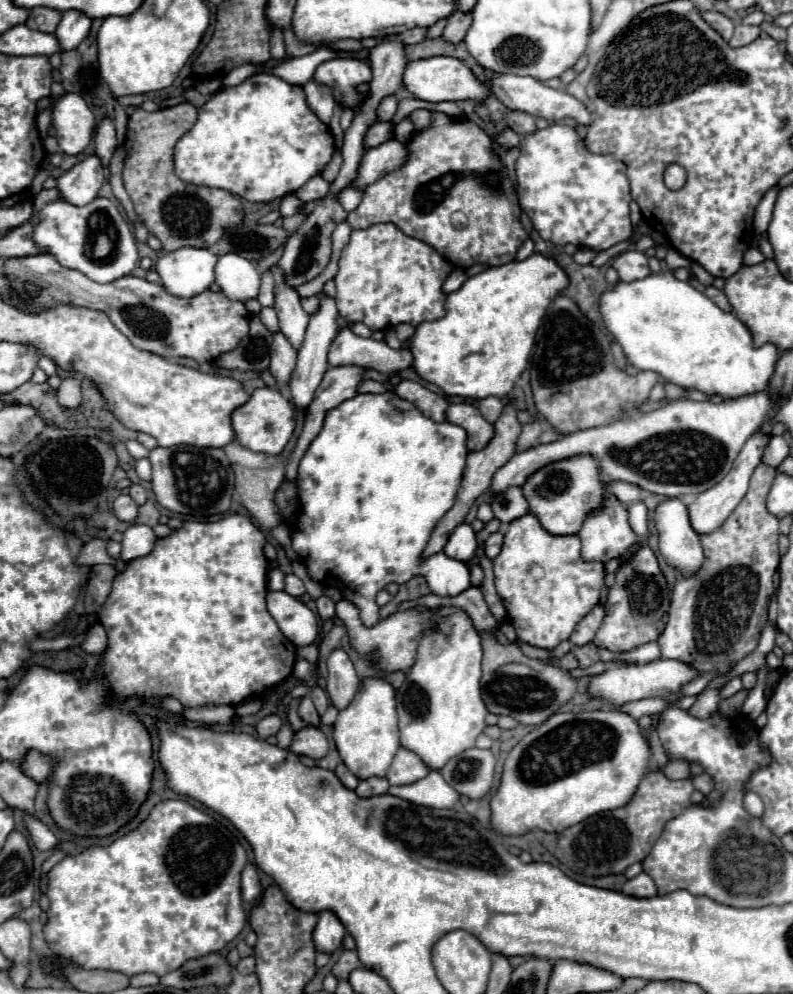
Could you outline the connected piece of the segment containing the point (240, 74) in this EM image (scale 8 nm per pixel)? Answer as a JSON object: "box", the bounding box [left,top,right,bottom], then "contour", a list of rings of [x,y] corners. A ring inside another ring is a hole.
{"box":[222,64,260,88],"contour":[[[242,64],[242,66],[234,68],[232,72],[228,72],[226,76],[222,76],[222,86],[224,86],[224,88],[226,88],[226,86],[236,86],[236,84],[240,84],[242,80],[250,78],[252,74],[256,74],[256,72],[260,72],[260,66],[256,66],[256,64]]]}

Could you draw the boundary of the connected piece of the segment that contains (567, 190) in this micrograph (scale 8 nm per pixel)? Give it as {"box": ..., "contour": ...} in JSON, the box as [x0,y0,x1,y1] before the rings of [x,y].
{"box":[516,124,632,252],"contour":[[[562,124],[526,134],[518,150],[522,152],[516,160],[520,206],[544,240],[600,252],[632,236],[628,210],[632,198],[620,160],[592,154],[576,130]]]}

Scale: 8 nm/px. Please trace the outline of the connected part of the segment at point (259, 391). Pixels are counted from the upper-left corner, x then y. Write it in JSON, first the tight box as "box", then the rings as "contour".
{"box":[232,388,294,456],"contour":[[[256,388],[250,396],[250,400],[242,406],[238,406],[232,412],[232,428],[236,434],[236,442],[252,452],[264,452],[278,456],[282,454],[284,446],[292,438],[294,432],[294,408],[292,404],[274,388]]]}

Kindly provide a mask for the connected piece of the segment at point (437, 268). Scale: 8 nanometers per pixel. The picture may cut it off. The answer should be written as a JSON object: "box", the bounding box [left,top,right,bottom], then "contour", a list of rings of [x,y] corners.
{"box":[334,224,452,330],"contour":[[[394,224],[352,230],[334,278],[338,290],[336,306],[348,322],[362,322],[370,330],[382,330],[400,322],[418,326],[420,322],[438,320],[446,314],[442,284],[450,272],[452,266],[434,248],[402,234]]]}

